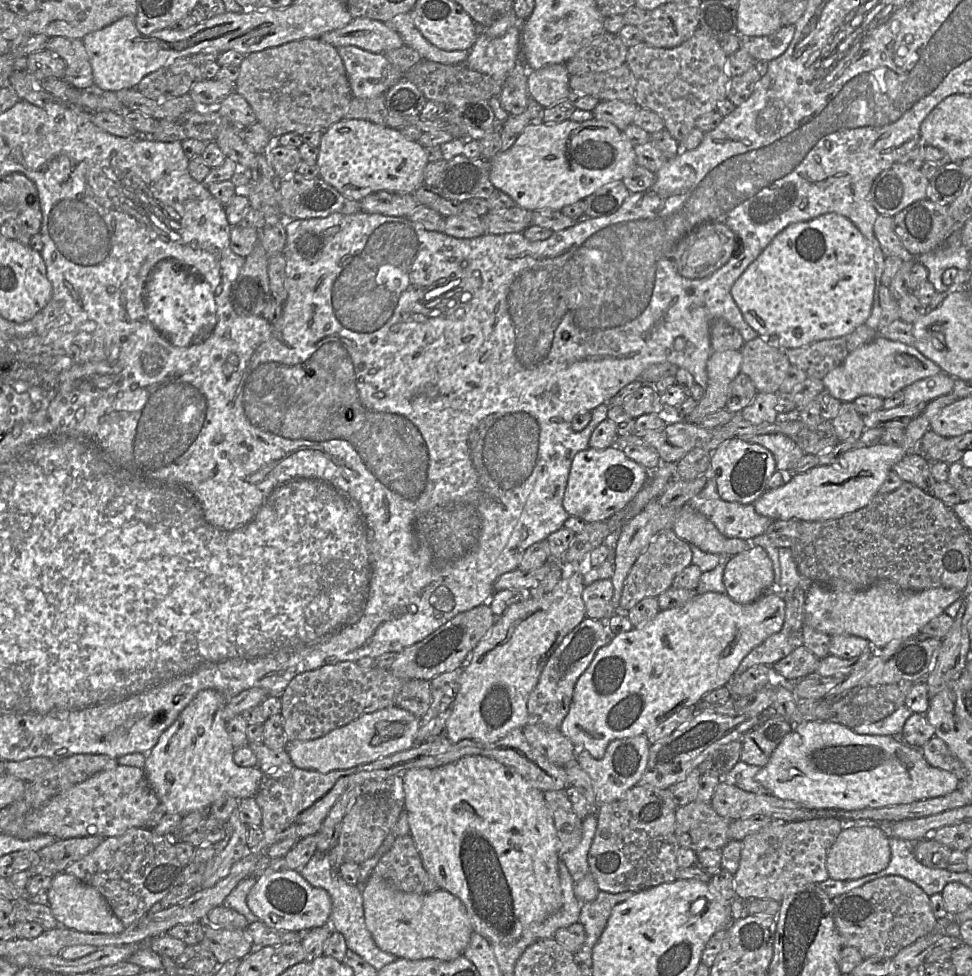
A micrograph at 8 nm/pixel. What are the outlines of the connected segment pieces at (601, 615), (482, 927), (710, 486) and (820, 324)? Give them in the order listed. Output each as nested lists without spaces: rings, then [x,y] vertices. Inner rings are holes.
[[[601,579],[584,587],[582,600],[586,616],[594,620],[607,620],[611,616],[613,585],[610,579]]]
[[[471,755],[471,756],[466,756],[466,757],[463,757],[463,758],[461,758],[461,759],[460,759],[460,760],[458,760],[458,761],[456,761],[456,762],[454,762],[454,763],[450,763],[450,764],[446,764],[446,765],[443,765],[443,766],[440,766],[440,767],[436,767],[436,768],[412,768],[412,769],[408,769],[408,770],[406,770],[406,771],[405,771],[405,772],[403,772],[403,773],[402,773],[402,775],[401,775],[401,778],[402,778],[402,781],[403,781],[403,789],[404,789],[404,809],[405,809],[405,810],[406,810],[406,811],[407,811],[407,816],[408,816],[408,823],[409,823],[409,827],[410,827],[410,834],[411,834],[411,836],[412,836],[412,838],[413,838],[413,840],[414,840],[414,842],[415,842],[415,845],[416,845],[416,847],[417,847],[417,849],[418,849],[418,852],[419,852],[419,854],[420,854],[420,856],[421,856],[421,859],[422,859],[422,863],[423,863],[423,866],[424,866],[424,868],[425,868],[425,869],[426,869],[426,871],[427,871],[427,872],[428,872],[428,873],[429,873],[429,874],[430,874],[430,875],[431,875],[431,877],[432,877],[432,878],[433,878],[433,879],[434,879],[434,880],[435,880],[435,882],[436,882],[436,883],[437,883],[437,885],[438,885],[438,886],[439,886],[439,888],[440,888],[440,889],[443,889],[443,890],[446,890],[446,891],[448,891],[448,892],[450,892],[450,893],[451,893],[451,894],[453,894],[453,895],[455,895],[455,896],[456,896],[456,897],[458,897],[458,898],[459,898],[459,899],[460,899],[460,901],[461,901],[461,902],[462,902],[462,903],[463,903],[463,905],[464,905],[464,906],[465,906],[465,909],[466,909],[466,912],[467,912],[467,915],[468,915],[468,918],[469,918],[469,920],[470,920],[470,923],[471,923],[471,926],[472,926],[472,929],[473,929],[473,932],[475,932],[475,933],[478,933],[478,934],[480,934],[480,935],[482,935],[482,936],[483,936],[483,937],[485,937],[485,938],[486,938],[486,939],[487,939],[487,940],[488,940],[488,941],[489,941],[489,943],[490,943],[490,944],[491,944],[491,948],[492,948],[492,943],[499,943],[499,944],[505,944],[505,945],[509,945],[509,944],[512,944],[512,943],[513,943],[513,942],[515,942],[515,941],[516,941],[516,940],[517,940],[517,939],[519,939],[519,938],[520,938],[520,937],[521,937],[521,935],[522,935],[522,934],[523,934],[523,933],[524,933],[524,931],[525,931],[525,930],[526,930],[526,929],[527,929],[527,928],[529,928],[529,927],[530,927],[530,926],[535,926],[535,925],[537,925],[537,924],[538,924],[538,923],[541,923],[541,922],[543,922],[543,921],[544,921],[544,920],[546,920],[546,919],[547,919],[547,918],[548,918],[548,917],[549,917],[549,916],[551,916],[551,915],[553,915],[553,914],[554,914],[554,913],[555,913],[555,912],[557,912],[557,911],[558,911],[558,910],[559,910],[559,909],[560,909],[560,908],[561,908],[561,906],[562,906],[562,891],[561,891],[561,885],[560,885],[560,879],[559,879],[559,871],[558,871],[558,863],[559,863],[559,861],[560,861],[560,856],[559,856],[559,854],[558,854],[558,837],[557,837],[557,833],[556,833],[556,829],[555,829],[555,826],[554,826],[554,821],[553,821],[553,817],[552,817],[552,814],[551,814],[551,811],[550,811],[550,809],[549,809],[549,807],[548,807],[548,805],[547,805],[547,803],[546,803],[546,801],[545,801],[545,799],[544,799],[544,795],[543,795],[543,792],[542,792],[542,791],[540,791],[540,790],[539,790],[539,789],[537,789],[537,788],[536,788],[536,787],[534,787],[534,786],[533,786],[533,785],[532,785],[532,784],[530,784],[530,783],[529,783],[529,782],[528,782],[528,781],[527,781],[527,780],[526,780],[526,779],[524,779],[524,778],[523,778],[523,777],[522,777],[522,776],[521,776],[521,775],[520,775],[520,774],[518,774],[518,773],[517,773],[517,772],[516,772],[516,771],[515,771],[515,770],[514,770],[514,769],[512,769],[512,768],[510,768],[510,767],[508,767],[508,766],[506,766],[506,765],[504,765],[504,764],[502,764],[502,763],[500,763],[500,762],[499,762],[499,761],[497,761],[497,760],[495,760],[495,759],[493,759],[493,758],[490,758],[490,757],[487,757],[487,756],[482,756],[482,755]]]
[[[712,478],[707,479],[704,488],[688,504],[710,520],[727,538],[751,540],[764,534],[774,521],[759,515],[753,504],[724,501]]]
[[[825,213],[792,223],[778,233],[746,268],[731,288],[744,320],[759,336],[782,350],[839,338],[865,324],[871,314],[875,289],[875,250],[871,242],[845,216]]]

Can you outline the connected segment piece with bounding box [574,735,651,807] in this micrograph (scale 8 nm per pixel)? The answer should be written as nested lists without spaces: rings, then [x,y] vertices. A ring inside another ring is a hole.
[[[646,735],[616,739],[608,745],[603,758],[599,760],[593,758],[582,746],[574,746],[581,768],[592,780],[597,807],[621,799],[639,783],[647,767],[650,745]]]

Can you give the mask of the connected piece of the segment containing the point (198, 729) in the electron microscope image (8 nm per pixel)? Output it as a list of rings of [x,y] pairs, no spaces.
[[[216,690],[199,691],[146,754],[144,765],[146,778],[159,798],[159,803],[166,808],[166,812],[185,815],[193,810],[209,808],[222,795],[230,795],[240,800],[253,797],[258,790],[263,772],[257,766],[239,767],[233,760],[235,748],[223,717],[225,705],[225,699]]]

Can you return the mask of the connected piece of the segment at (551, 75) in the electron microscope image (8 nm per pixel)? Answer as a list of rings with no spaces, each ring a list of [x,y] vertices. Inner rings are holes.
[[[553,64],[531,70],[527,76],[529,96],[544,108],[567,100],[570,93],[569,73],[564,64]]]

